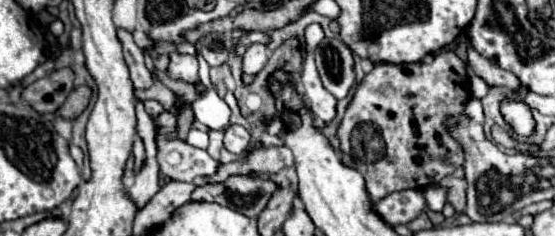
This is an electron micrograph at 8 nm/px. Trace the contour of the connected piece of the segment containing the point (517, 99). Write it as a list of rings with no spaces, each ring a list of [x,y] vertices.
[[[526,86],[512,90],[510,96],[502,98],[500,114],[504,122],[514,130],[516,136],[532,136],[536,132],[536,120],[532,116],[532,108],[524,102],[524,94],[528,92]]]

